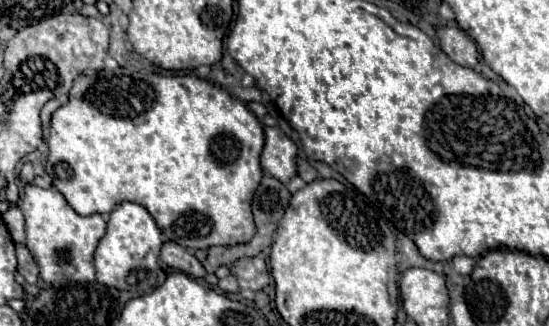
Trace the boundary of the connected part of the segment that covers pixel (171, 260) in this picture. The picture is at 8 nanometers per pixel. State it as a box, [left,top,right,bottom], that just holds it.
[160,241,204,277]

